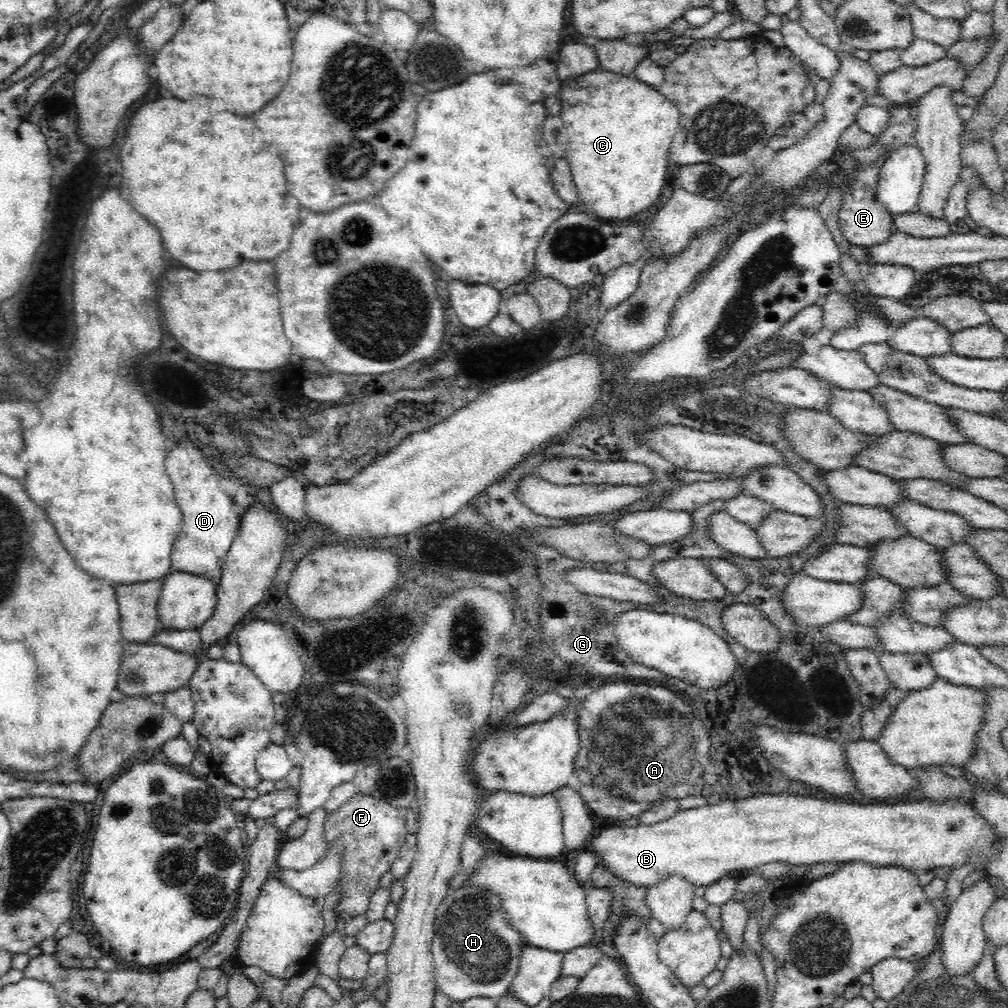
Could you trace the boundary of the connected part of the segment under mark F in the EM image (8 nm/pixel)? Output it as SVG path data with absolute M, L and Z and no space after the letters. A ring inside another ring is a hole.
M356 792L343 805L340 805L335 811L327 813L324 821L324 856L327 857L329 850L334 845L342 845L340 851L340 874L338 878L332 882L332 888L339 888L338 900L336 903L336 921L337 916L341 915L344 918L345 924L354 920L356 916L365 916L369 910L370 898L380 888L381 878L391 870L393 860L396 860L403 842L408 834L404 825L405 811L401 808L396 808L386 802L378 801L370 795Z

